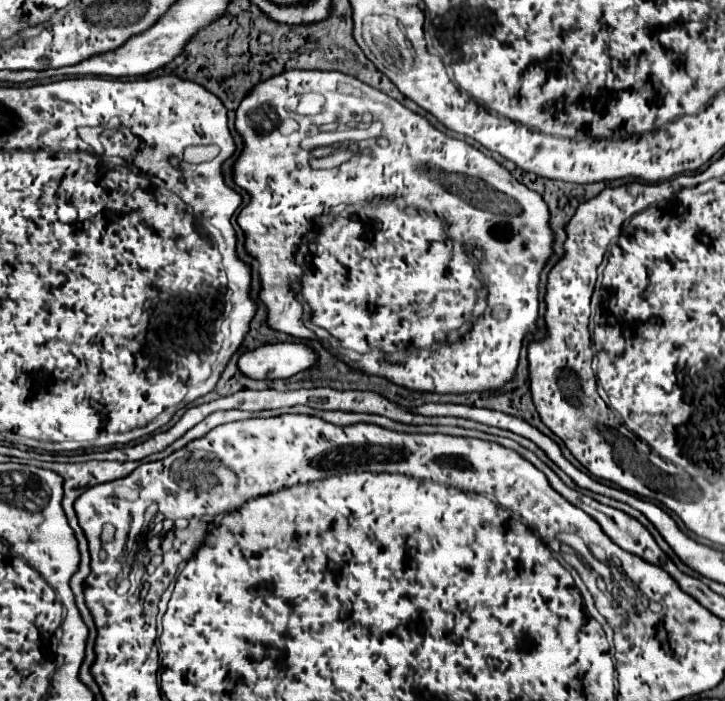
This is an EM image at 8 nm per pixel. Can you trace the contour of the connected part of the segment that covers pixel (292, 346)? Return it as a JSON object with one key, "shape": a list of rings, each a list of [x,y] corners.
{"shape":[[[302,342],[266,344],[238,358],[238,370],[254,380],[290,378],[314,364],[316,354]]]}

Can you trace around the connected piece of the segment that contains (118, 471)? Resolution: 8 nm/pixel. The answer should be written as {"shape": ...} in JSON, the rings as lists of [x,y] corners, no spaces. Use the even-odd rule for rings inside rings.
{"shape":[[[28,460],[26,464],[38,466],[40,468],[56,470],[58,474],[62,474],[64,478],[64,500],[62,500],[62,508],[64,514],[76,534],[76,540],[82,548],[88,546],[82,528],[78,526],[76,514],[74,514],[74,500],[90,486],[94,484],[102,484],[102,482],[110,482],[110,480],[118,480],[128,476],[130,472],[134,472],[142,462],[98,462],[98,460],[90,460],[90,462],[68,462],[68,464],[58,464],[58,462],[43,462],[40,460]]]}

